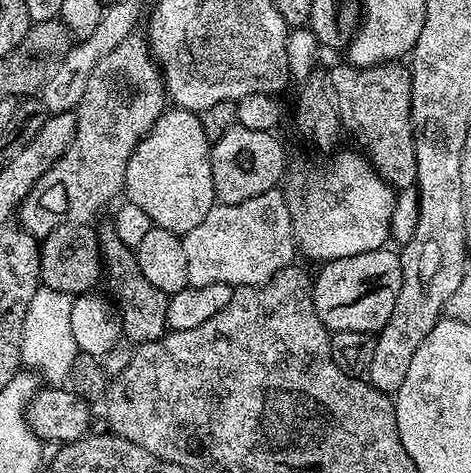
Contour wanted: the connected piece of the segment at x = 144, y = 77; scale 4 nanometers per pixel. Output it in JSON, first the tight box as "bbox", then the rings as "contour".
{"bbox":[18,34,166,236],"contour":[[[133,34],[118,42],[118,46],[114,46],[110,54],[103,56],[98,66],[94,66],[90,73],[90,82],[86,86],[86,94],[82,94],[82,102],[75,110],[76,129],[66,154],[62,154],[62,158],[58,158],[58,162],[54,162],[54,166],[50,166],[50,170],[46,170],[46,174],[38,178],[34,190],[30,190],[30,194],[26,194],[21,202],[18,224],[32,236],[49,236],[59,224],[91,225],[92,219],[116,195],[119,197],[123,193],[126,162],[130,162],[130,154],[134,154],[136,143],[155,126],[166,110],[164,77],[160,66],[153,57],[149,41],[139,40],[138,37],[139,35]]]}

